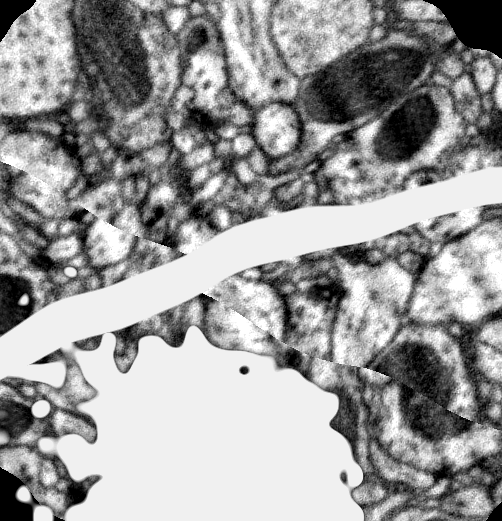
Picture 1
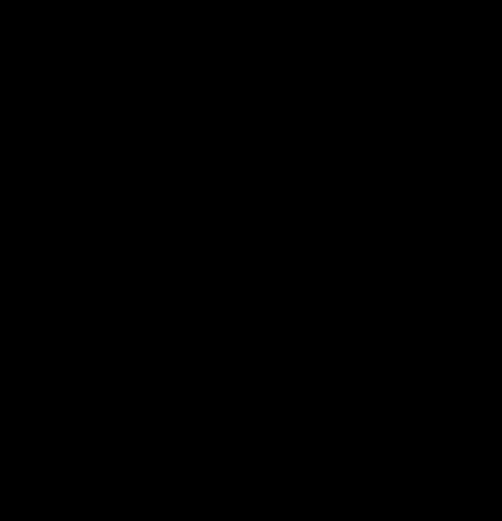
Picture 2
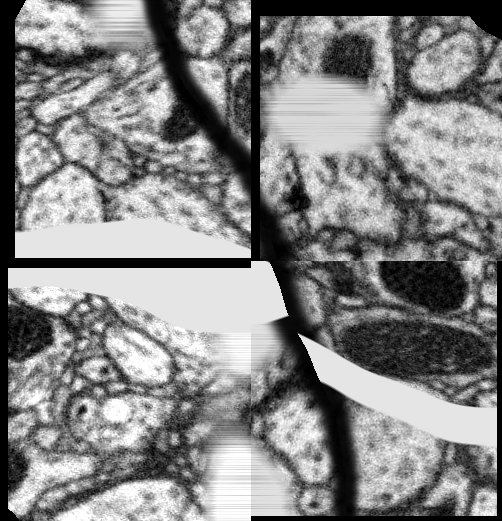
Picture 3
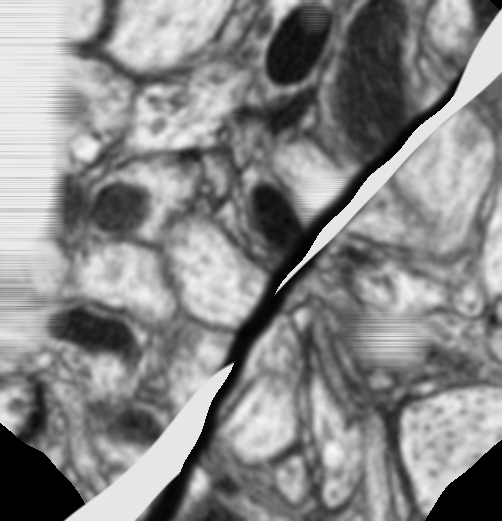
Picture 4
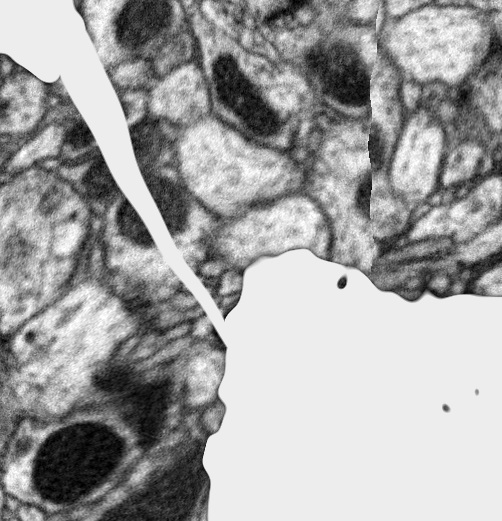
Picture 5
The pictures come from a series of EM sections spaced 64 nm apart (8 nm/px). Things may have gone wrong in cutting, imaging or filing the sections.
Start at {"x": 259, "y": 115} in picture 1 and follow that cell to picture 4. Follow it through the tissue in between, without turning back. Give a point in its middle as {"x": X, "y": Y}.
{"x": 307, "y": 171}

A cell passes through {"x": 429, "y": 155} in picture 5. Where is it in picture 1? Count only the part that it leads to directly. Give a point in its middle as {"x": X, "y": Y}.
{"x": 111, "y": 235}

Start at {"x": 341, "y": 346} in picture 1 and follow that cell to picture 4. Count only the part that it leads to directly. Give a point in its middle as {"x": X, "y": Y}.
{"x": 185, "y": 117}

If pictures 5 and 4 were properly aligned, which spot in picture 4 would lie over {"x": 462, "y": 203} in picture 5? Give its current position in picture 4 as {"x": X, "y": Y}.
{"x": 328, "y": 462}

